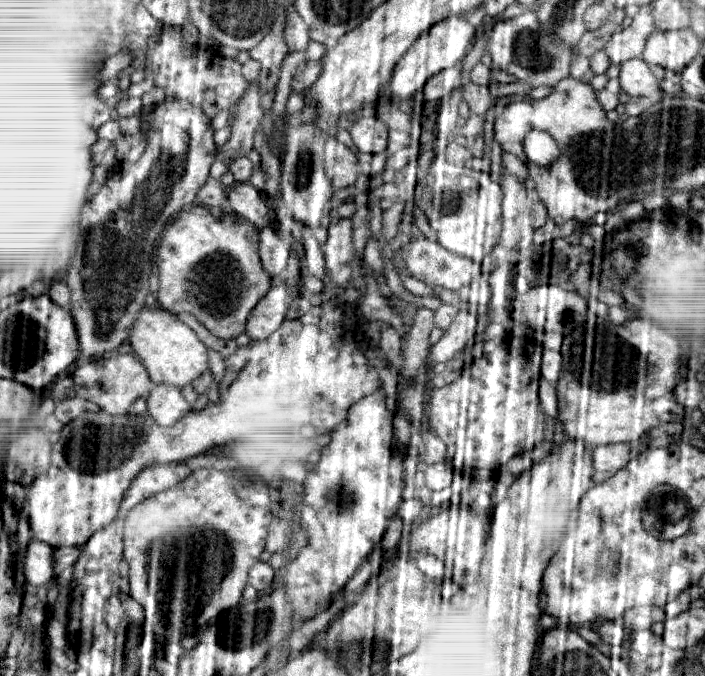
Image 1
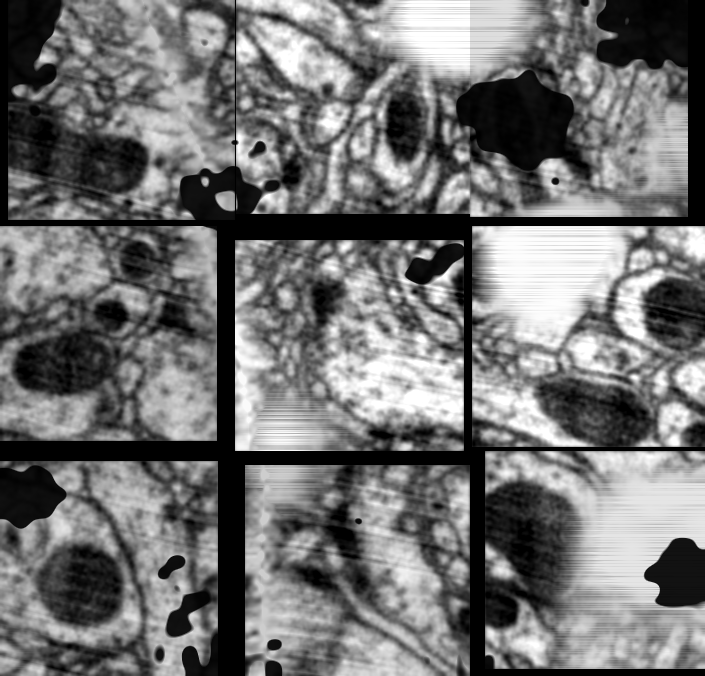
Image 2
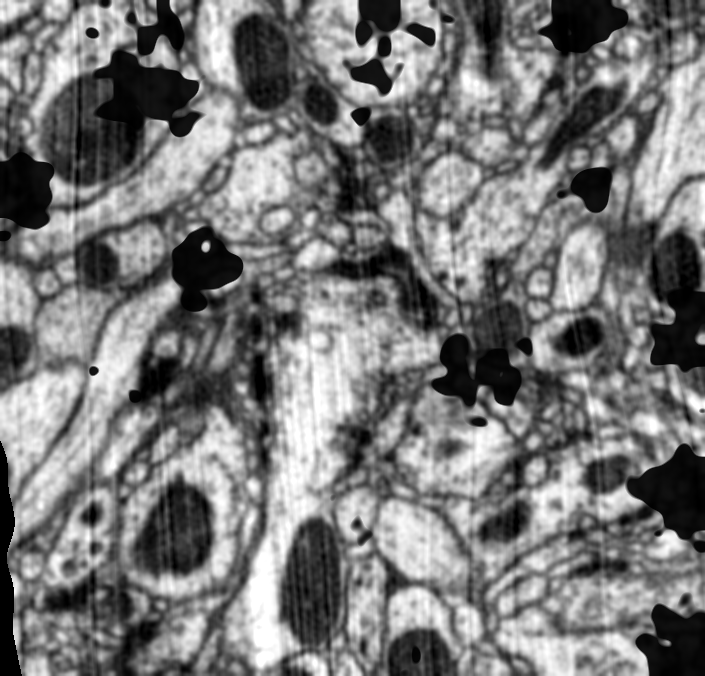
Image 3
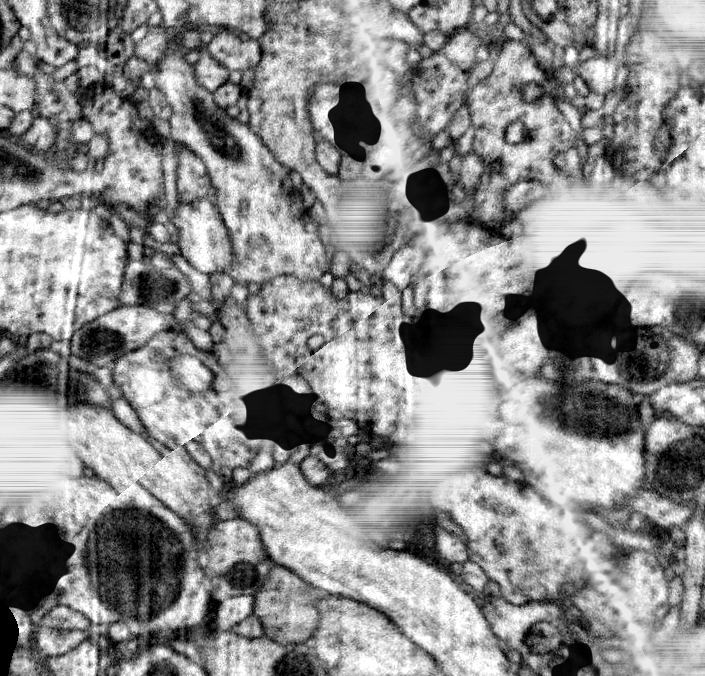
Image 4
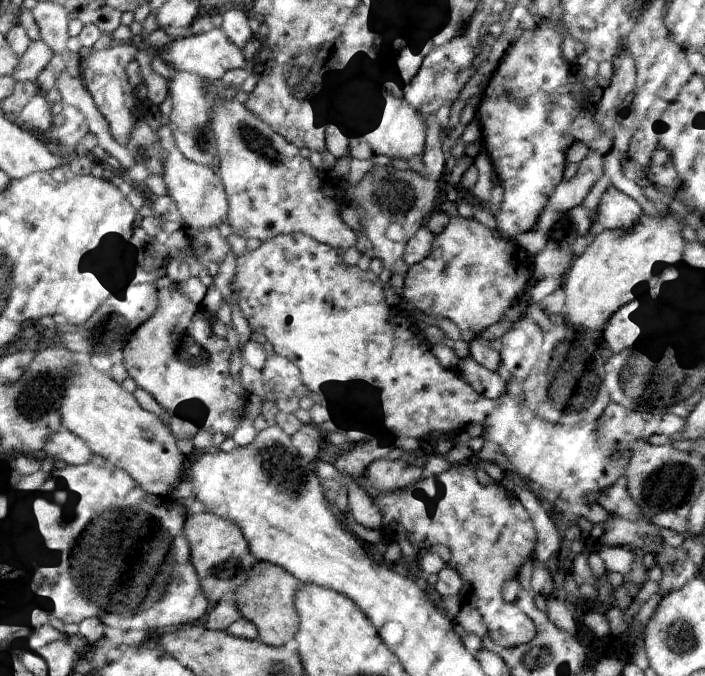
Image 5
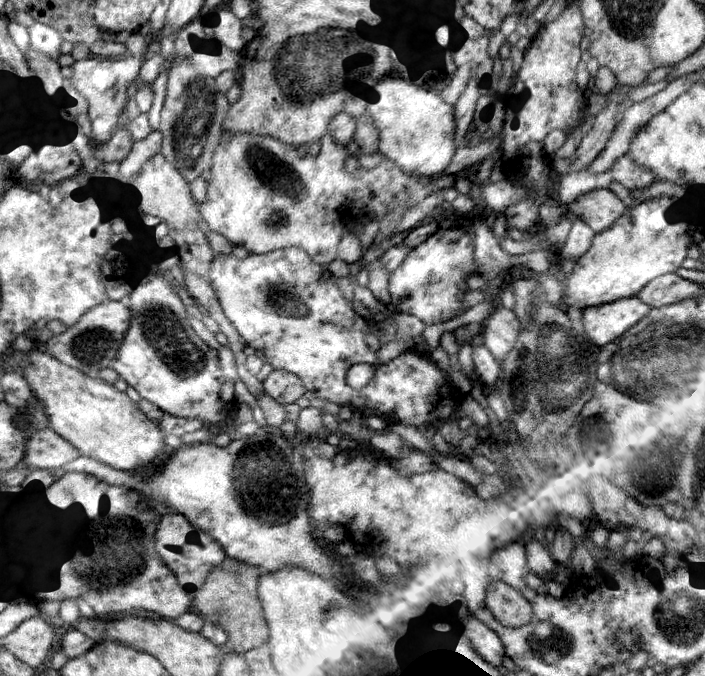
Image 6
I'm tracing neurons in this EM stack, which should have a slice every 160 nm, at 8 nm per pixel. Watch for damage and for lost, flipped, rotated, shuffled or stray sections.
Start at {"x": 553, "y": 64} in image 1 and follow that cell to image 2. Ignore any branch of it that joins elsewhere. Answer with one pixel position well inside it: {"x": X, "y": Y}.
{"x": 208, "y": 34}

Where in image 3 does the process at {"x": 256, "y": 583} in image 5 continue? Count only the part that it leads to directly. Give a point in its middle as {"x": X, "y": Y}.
{"x": 67, "y": 328}

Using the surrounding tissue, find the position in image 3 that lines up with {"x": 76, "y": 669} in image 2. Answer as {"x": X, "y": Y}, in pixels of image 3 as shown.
{"x": 8, "y": 136}

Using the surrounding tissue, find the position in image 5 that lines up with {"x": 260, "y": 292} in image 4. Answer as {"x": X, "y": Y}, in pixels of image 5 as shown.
{"x": 260, "y": 257}

